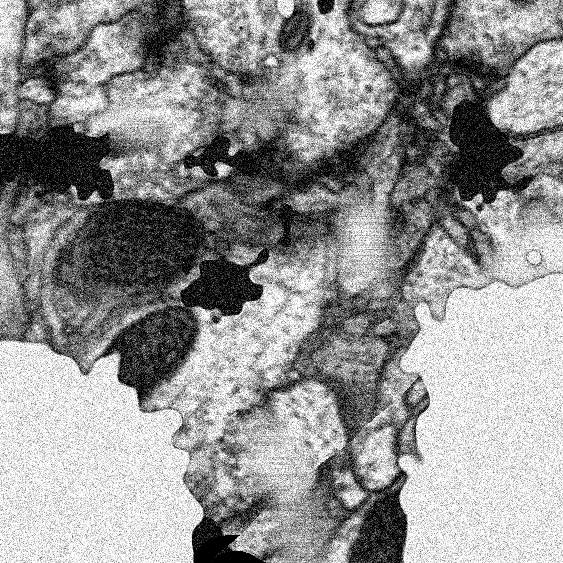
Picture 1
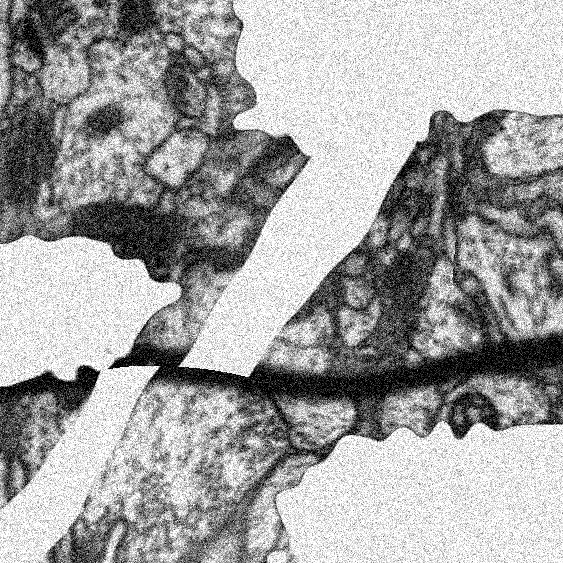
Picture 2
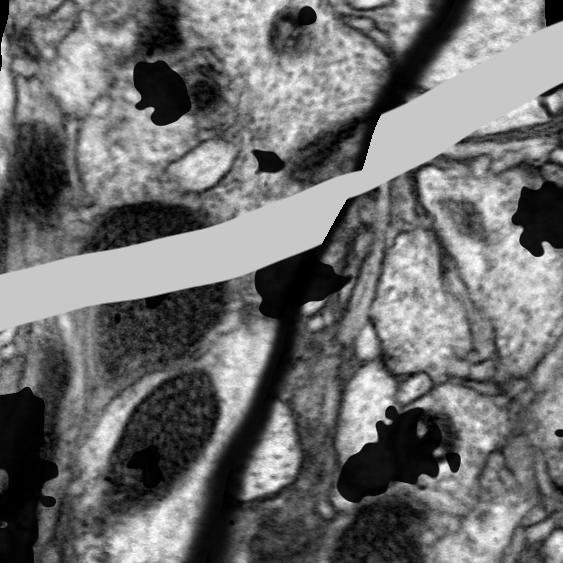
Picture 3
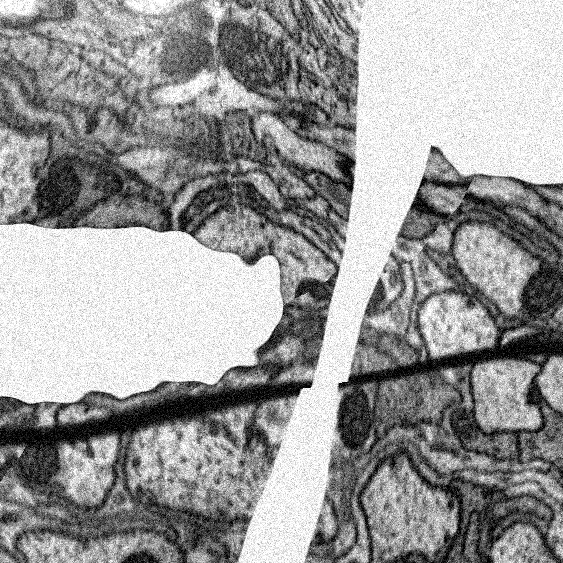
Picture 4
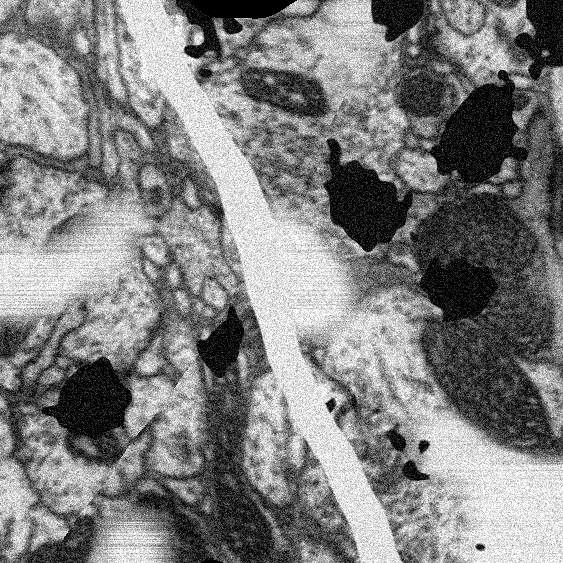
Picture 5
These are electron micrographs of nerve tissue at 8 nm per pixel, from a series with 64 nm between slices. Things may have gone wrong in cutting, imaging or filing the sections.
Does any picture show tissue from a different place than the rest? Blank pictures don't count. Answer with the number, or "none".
4

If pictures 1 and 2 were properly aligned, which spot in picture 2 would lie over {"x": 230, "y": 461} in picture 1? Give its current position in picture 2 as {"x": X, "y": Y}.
{"x": 236, "y": 444}

